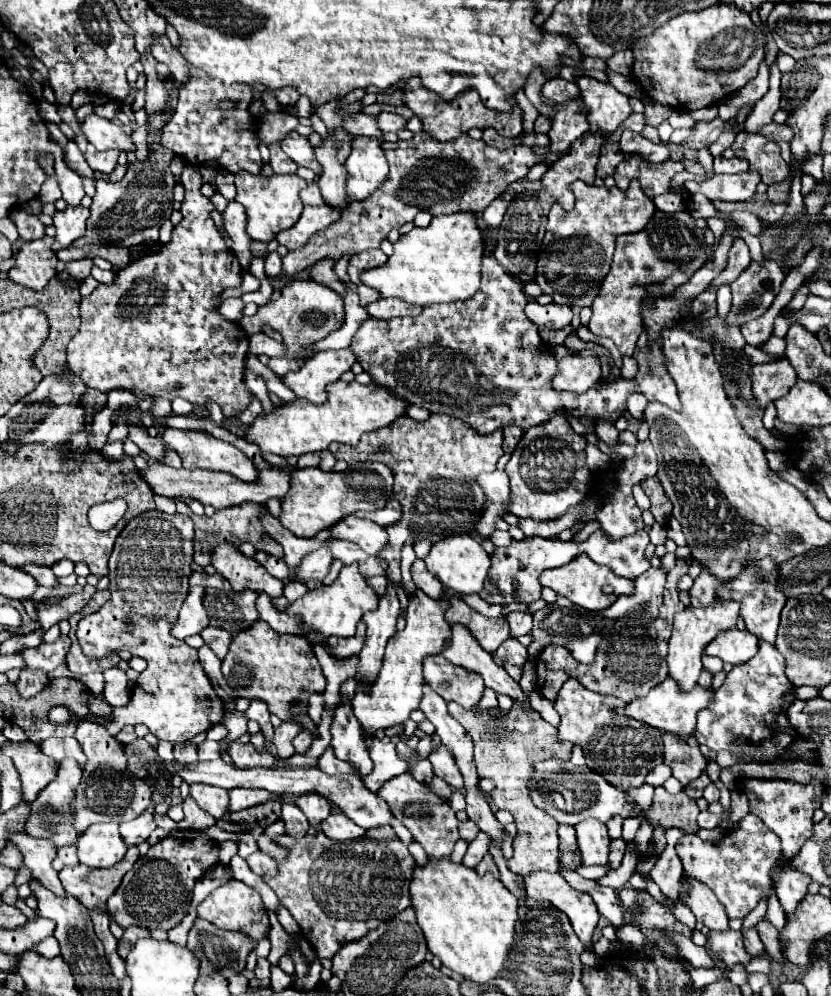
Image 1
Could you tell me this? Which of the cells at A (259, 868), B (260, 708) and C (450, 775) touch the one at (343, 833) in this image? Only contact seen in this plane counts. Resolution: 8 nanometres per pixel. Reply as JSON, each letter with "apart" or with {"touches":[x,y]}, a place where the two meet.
{"A":"apart","B":"apart","C":"apart"}

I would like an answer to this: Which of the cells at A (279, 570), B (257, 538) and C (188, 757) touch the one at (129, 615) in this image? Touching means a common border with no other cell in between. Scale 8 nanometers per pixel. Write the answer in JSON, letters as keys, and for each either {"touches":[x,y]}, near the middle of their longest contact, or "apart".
{"A":"apart","B":{"touches":[193,539]},"C":{"touches":[182,741]}}

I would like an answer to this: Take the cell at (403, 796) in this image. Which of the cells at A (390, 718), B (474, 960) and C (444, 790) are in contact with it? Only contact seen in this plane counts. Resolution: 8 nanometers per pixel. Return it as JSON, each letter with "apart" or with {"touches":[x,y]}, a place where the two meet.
{"A":"apart","B":{"touches":[439,857]},"C":{"touches":[436,793]}}

